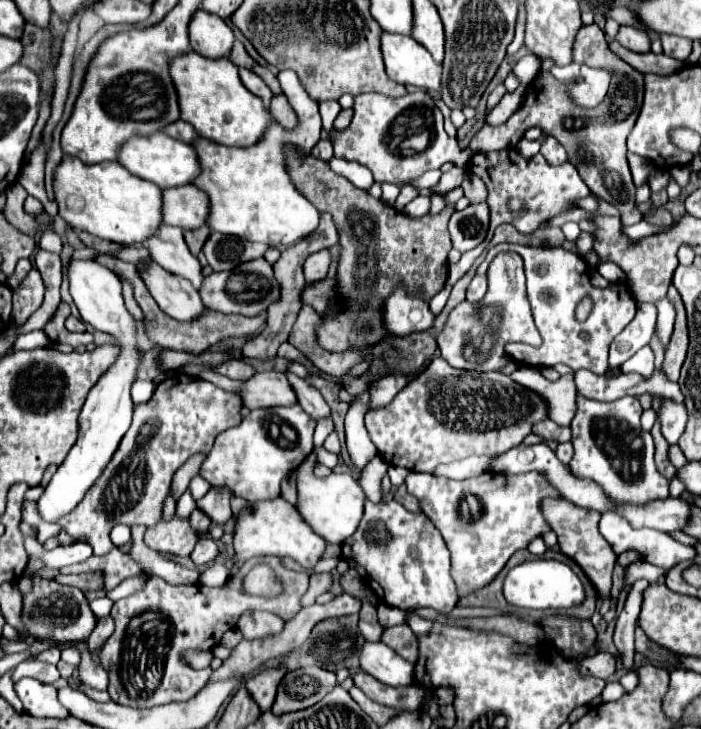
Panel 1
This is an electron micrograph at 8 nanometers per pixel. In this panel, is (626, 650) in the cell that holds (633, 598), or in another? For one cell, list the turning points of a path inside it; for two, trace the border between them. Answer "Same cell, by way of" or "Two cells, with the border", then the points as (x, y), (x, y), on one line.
Same cell, by way of (628, 624)

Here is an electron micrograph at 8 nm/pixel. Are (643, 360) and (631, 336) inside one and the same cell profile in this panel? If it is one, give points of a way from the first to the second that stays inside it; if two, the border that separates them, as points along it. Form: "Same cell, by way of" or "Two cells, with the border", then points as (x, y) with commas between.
Two cells, with the border (618, 371), (620, 367), (627, 360), (629, 360), (629, 358), (631, 358), (631, 356), (634, 356), (643, 346), (648, 345)

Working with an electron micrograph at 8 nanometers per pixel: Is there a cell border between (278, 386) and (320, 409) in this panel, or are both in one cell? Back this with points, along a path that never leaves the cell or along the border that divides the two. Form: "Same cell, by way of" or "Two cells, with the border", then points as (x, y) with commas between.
Two cells, with the border (284, 372), (285, 376), (287, 377), (287, 380), (290, 382), (291, 388), (295, 391), (297, 403)

